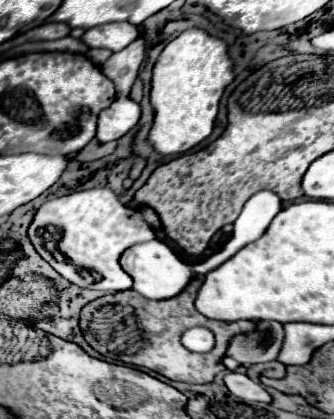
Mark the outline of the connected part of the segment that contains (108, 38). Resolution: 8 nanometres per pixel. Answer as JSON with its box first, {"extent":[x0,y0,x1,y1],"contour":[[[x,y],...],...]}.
{"extent":[82,23,140,51],"contour":[[[106,23],[102,27],[92,27],[84,31],[82,43],[90,49],[104,47],[110,51],[122,51],[138,37],[140,37],[140,29],[132,23]]]}

